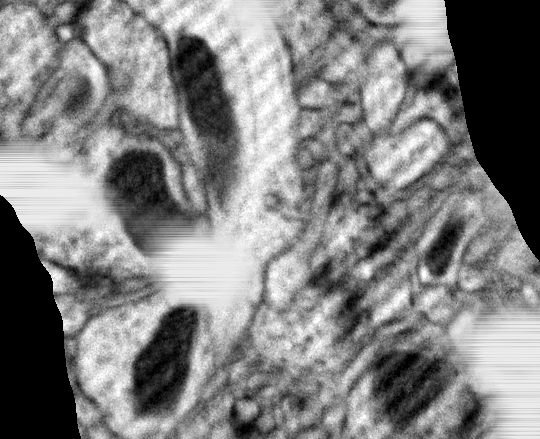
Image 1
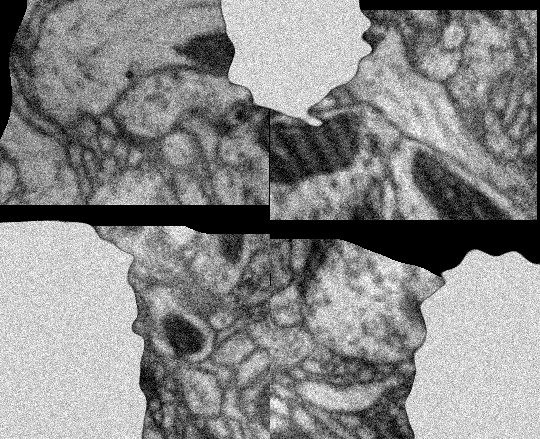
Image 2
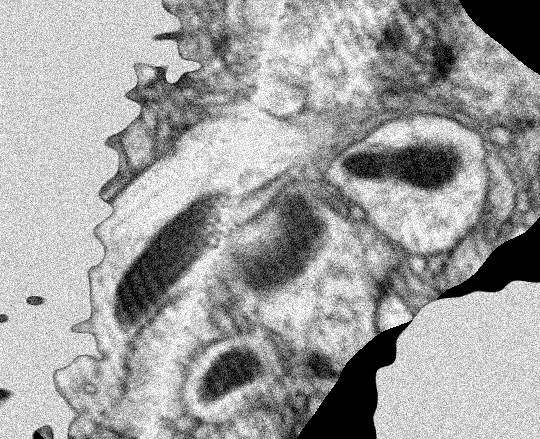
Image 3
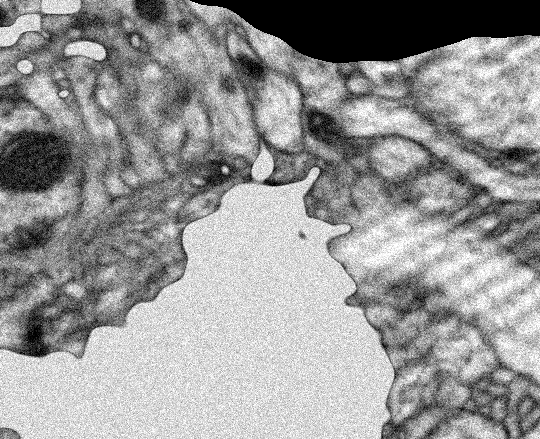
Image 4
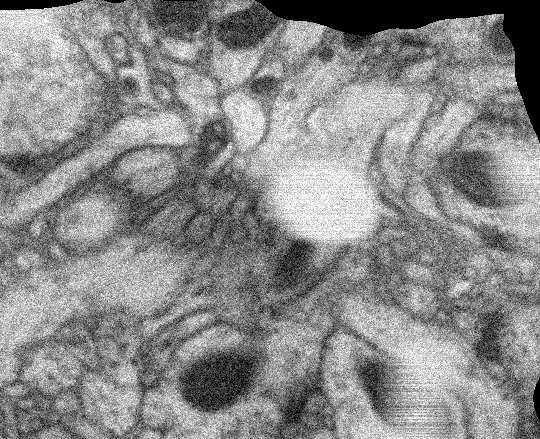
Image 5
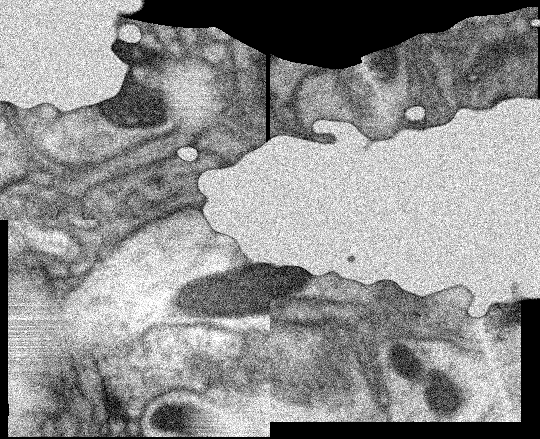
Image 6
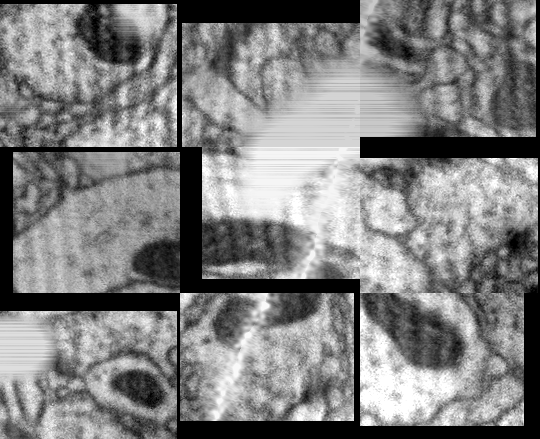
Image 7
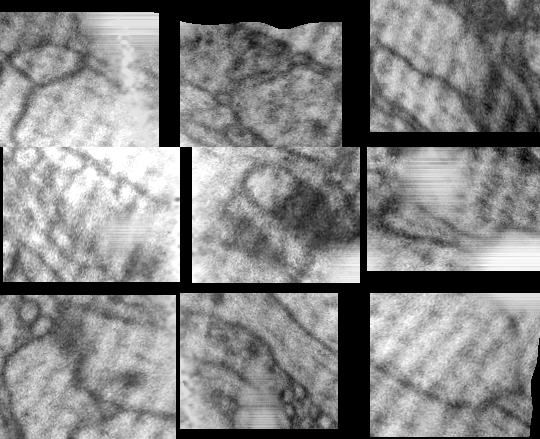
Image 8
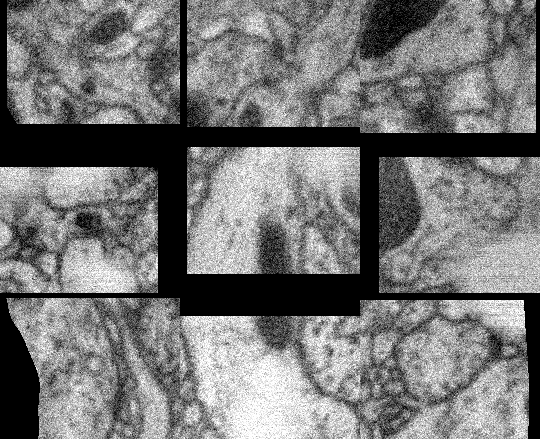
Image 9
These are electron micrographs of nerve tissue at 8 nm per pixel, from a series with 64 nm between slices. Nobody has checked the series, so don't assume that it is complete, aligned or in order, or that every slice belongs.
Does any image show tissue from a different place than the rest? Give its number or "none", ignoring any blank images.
8

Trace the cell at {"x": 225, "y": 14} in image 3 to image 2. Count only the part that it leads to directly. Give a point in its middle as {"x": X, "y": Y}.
{"x": 236, "y": 349}

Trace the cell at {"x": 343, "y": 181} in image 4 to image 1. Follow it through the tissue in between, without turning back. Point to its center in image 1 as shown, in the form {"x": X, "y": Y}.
{"x": 339, "y": 113}

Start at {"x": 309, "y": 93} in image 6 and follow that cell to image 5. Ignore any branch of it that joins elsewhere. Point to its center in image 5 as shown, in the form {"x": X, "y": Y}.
{"x": 249, "y": 123}

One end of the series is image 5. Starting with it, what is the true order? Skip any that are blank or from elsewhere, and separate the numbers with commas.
5, 4, 9, 2, 1, 7, 3, 6

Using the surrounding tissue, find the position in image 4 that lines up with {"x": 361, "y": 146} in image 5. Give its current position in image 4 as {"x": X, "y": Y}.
{"x": 142, "y": 153}

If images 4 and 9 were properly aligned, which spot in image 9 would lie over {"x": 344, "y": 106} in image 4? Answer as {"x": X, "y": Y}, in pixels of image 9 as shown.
{"x": 72, "y": 248}

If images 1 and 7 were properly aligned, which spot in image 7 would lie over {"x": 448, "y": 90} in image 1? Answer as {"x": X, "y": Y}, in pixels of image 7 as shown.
{"x": 238, "y": 36}

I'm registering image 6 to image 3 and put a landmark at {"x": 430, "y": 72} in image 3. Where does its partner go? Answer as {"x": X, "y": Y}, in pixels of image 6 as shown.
{"x": 494, "y": 316}

